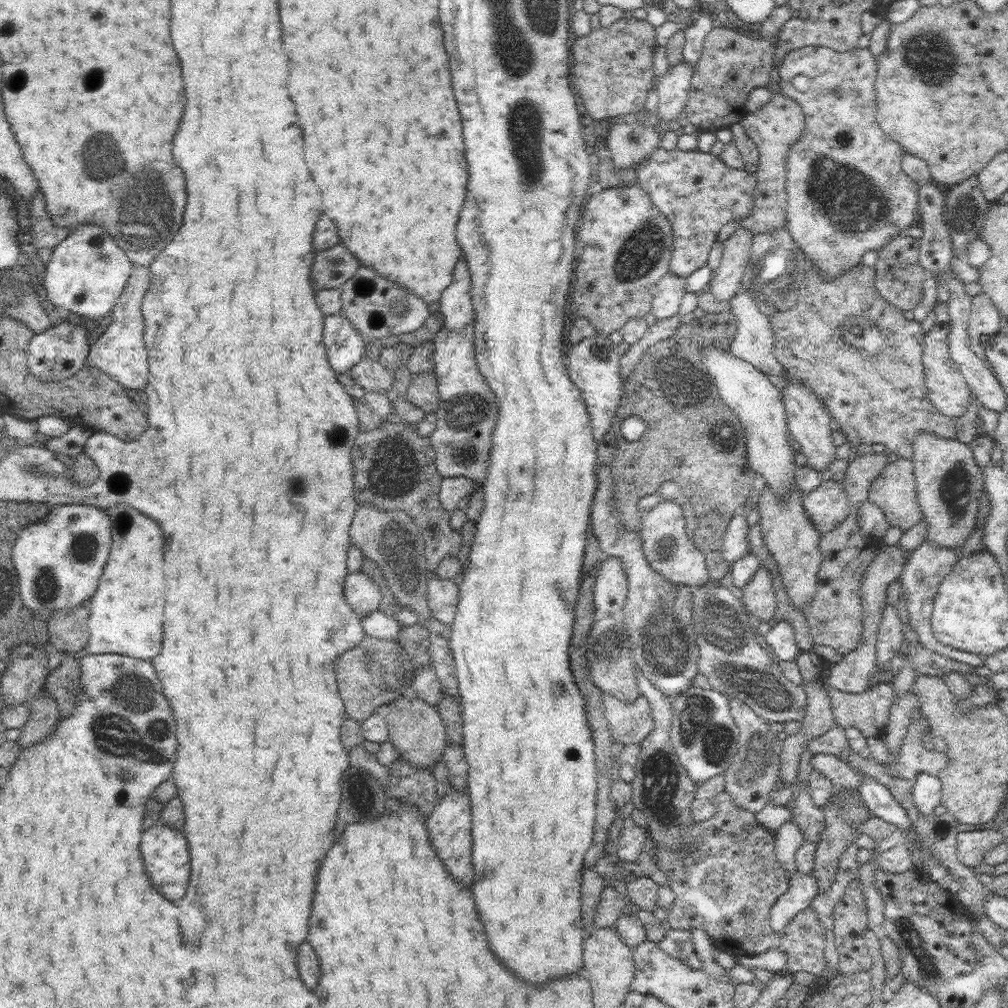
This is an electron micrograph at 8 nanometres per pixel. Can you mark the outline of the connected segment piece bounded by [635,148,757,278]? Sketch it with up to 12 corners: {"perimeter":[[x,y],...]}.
{"perimeter":[[653,150],[637,186],[671,224],[669,272],[707,266],[753,208],[755,174]]}

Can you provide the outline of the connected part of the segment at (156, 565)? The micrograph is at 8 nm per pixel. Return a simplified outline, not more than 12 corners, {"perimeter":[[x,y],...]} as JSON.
{"perimeter":[[105,508],[111,552],[87,600],[83,658],[161,648],[163,536]]}

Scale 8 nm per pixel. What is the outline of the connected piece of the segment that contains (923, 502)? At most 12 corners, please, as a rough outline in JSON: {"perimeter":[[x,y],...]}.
{"perimeter":[[919,432],[927,542],[959,550],[977,524],[983,470],[963,442]]}

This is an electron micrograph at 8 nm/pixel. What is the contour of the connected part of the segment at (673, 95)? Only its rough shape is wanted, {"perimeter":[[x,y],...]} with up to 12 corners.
{"perimeter":[[683,60],[655,80],[663,128],[683,112],[695,66]]}

